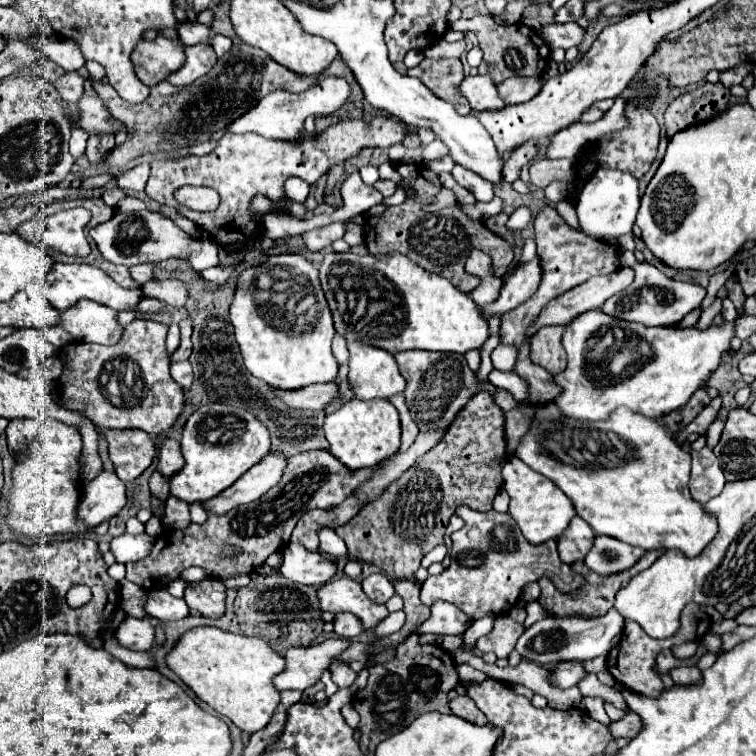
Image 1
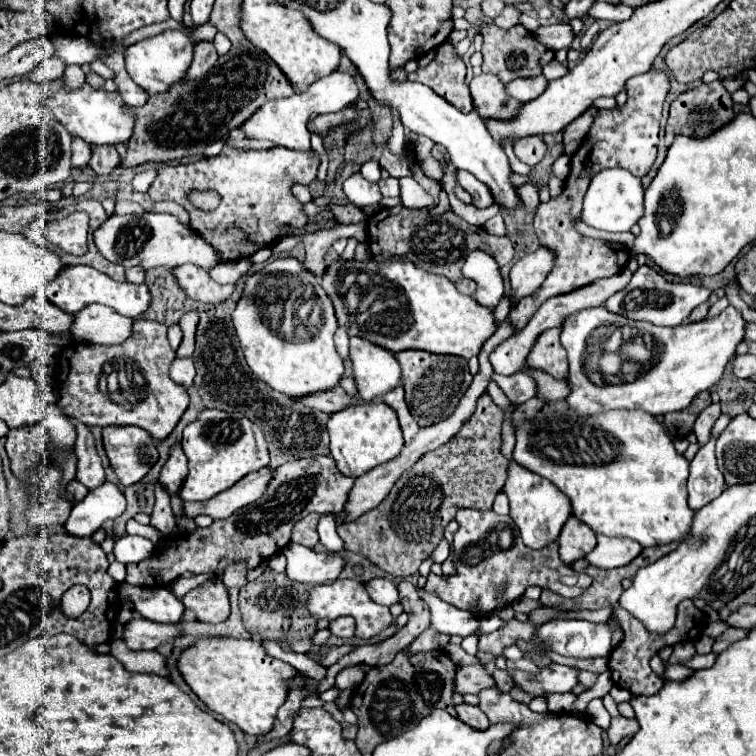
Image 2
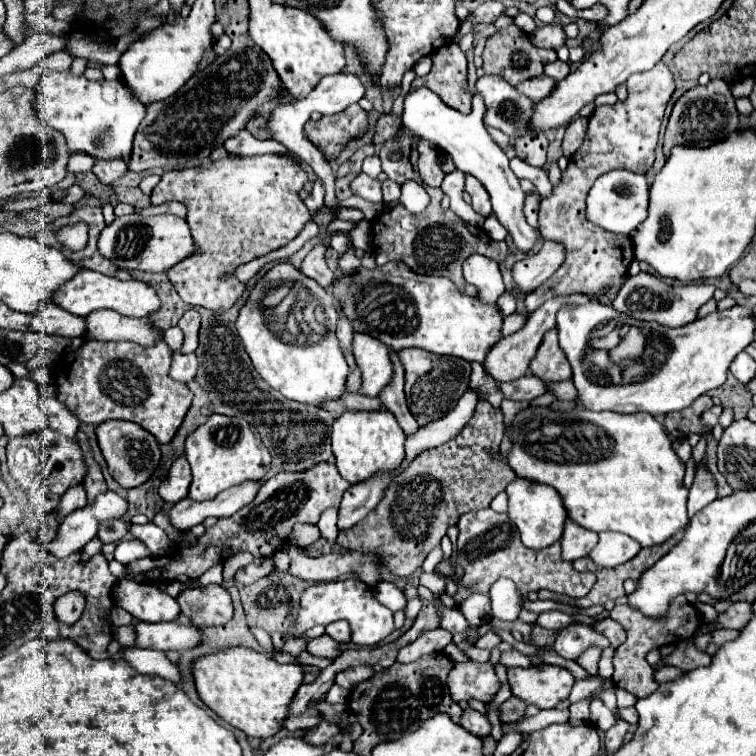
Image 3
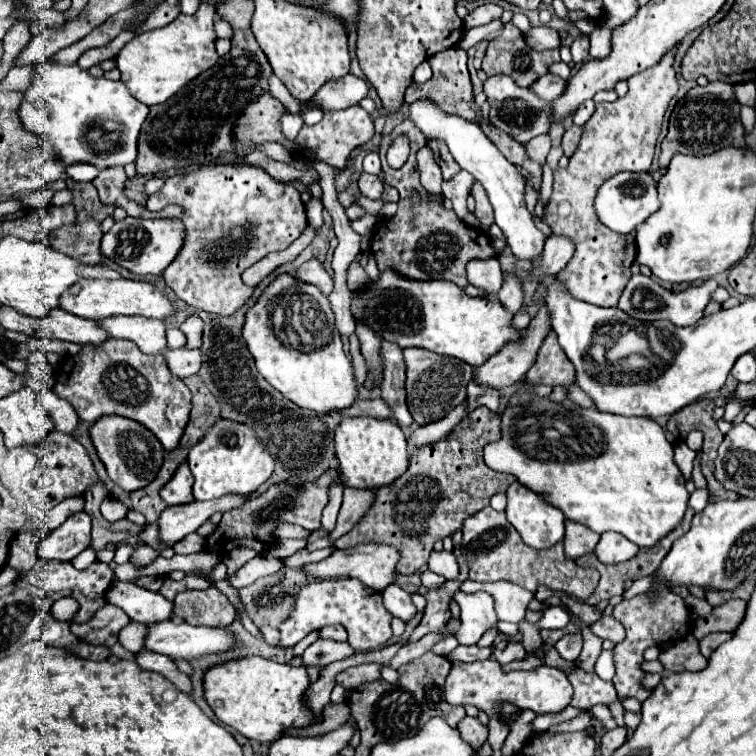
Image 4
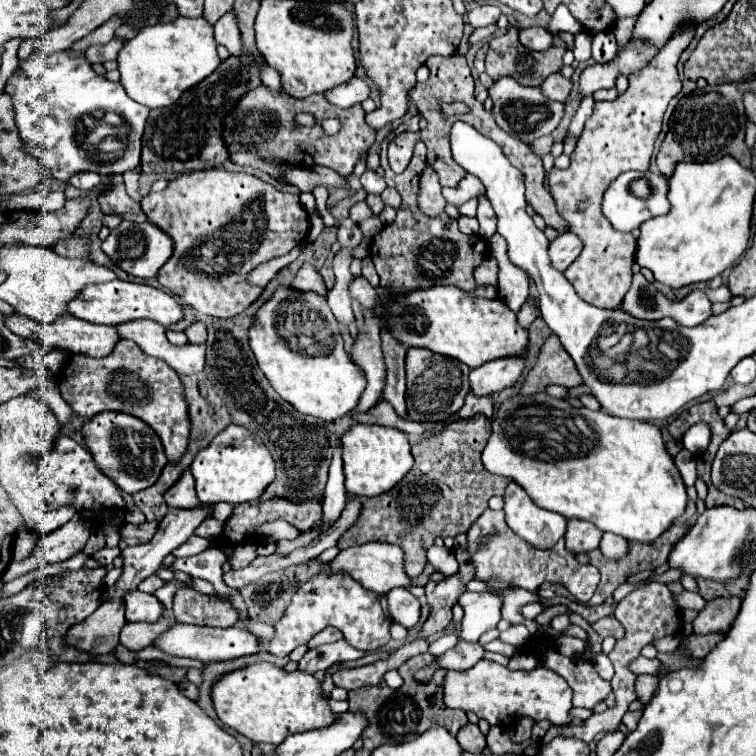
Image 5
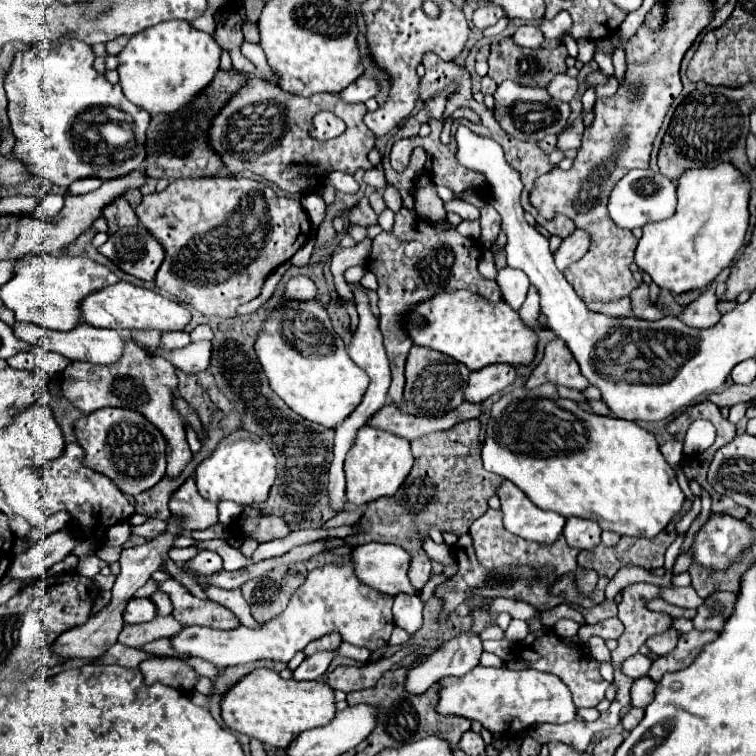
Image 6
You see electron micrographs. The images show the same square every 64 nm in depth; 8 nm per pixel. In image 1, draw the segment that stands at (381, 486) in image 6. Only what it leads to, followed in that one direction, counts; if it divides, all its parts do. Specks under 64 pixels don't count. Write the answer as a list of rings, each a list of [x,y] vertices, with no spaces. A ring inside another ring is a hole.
[[[348,400],[342,408],[326,416],[324,432],[326,440],[330,442],[330,454],[338,458],[348,470],[376,466],[382,460],[394,456],[400,448],[400,418],[388,400]]]

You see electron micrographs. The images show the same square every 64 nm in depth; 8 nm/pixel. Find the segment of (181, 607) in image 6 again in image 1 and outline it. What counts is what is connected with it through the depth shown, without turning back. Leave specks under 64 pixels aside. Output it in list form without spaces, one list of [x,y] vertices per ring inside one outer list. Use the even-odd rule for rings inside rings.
[[[206,578],[186,588],[184,600],[188,608],[198,610],[206,618],[220,618],[226,612],[226,588],[222,580]]]

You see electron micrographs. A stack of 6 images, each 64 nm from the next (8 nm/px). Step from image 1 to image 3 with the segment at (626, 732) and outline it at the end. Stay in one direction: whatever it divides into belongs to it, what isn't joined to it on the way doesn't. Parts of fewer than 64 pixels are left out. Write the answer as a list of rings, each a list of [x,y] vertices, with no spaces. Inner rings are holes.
[[[618,720],[618,722],[606,732],[606,736],[604,736],[604,746],[606,746],[606,752],[608,752],[608,754],[616,752],[616,750],[624,744],[624,736],[626,736],[628,730],[630,730],[630,724],[624,722],[624,720]]]

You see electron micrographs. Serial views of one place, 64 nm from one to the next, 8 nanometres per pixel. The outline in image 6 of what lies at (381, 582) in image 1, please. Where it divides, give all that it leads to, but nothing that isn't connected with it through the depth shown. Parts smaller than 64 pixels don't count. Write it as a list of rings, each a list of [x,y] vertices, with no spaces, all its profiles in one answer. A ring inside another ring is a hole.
[[[400,594],[394,598],[394,622],[396,626],[404,628],[408,634],[414,634],[422,626],[422,600],[418,596]]]

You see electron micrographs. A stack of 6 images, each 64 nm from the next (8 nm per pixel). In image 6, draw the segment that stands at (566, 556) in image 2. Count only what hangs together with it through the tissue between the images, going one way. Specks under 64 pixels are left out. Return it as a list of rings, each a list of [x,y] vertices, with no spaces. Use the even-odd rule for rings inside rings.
[[[566,518],[566,526],[562,532],[568,540],[568,544],[572,544],[572,548],[580,548],[580,550],[588,550],[588,548],[596,548],[600,544],[600,526],[594,520],[586,520],[586,518]]]

